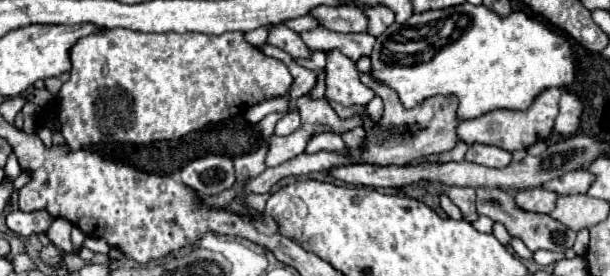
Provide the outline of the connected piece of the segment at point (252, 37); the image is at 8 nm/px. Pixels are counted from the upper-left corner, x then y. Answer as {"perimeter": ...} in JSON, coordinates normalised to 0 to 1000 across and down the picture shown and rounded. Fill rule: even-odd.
{"perimeter":[[[425,94],[425,109],[405,116],[405,123],[402,123],[402,145],[405,145],[408,159],[428,174],[428,167],[438,159],[438,123],[444,116],[444,101],[451,101],[451,94]]]}

